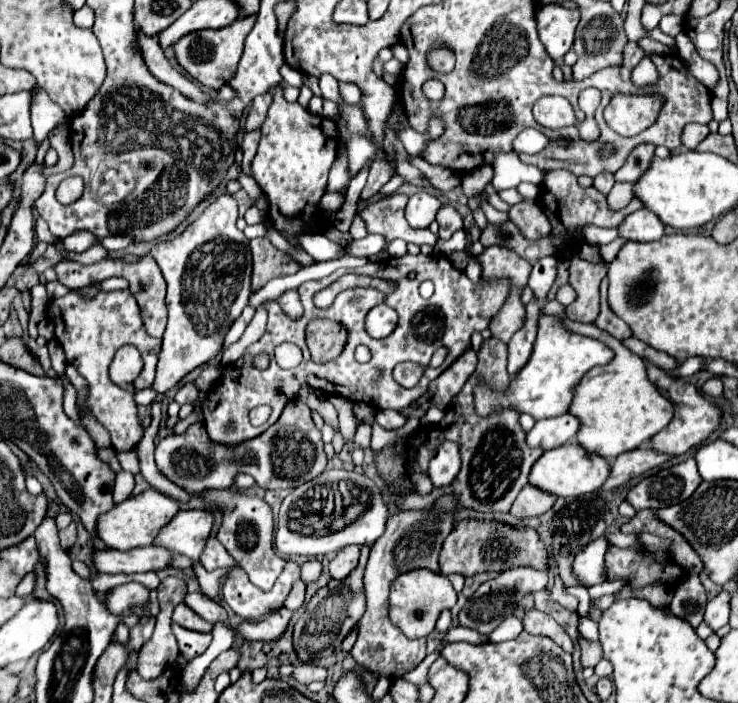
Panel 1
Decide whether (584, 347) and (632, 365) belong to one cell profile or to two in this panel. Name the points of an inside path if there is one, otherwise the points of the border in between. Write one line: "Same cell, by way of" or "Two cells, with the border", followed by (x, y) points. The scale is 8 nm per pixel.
Two cells, with the border (572, 332), (584, 333), (586, 336), (595, 337), (595, 339), (612, 346), (615, 352), (614, 359), (609, 364), (590, 370)

